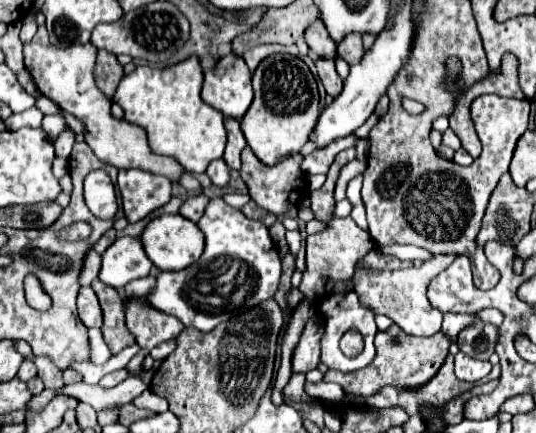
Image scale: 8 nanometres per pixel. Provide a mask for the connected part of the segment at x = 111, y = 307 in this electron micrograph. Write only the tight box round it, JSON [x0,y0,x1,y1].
[91,279,135,353]

